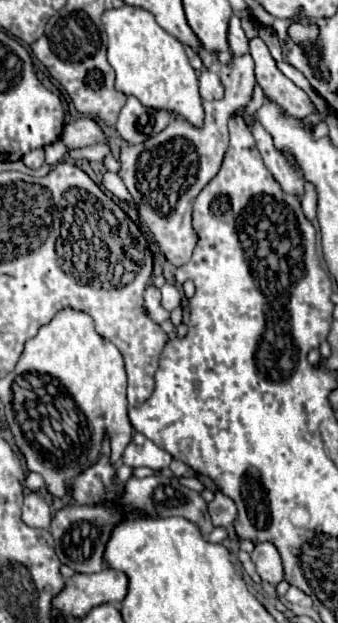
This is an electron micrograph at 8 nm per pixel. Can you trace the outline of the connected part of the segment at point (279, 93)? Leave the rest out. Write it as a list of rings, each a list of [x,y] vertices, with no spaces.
[[[256,36],[254,40],[250,40],[250,54],[256,62],[256,82],[264,90],[266,98],[274,100],[294,118],[308,118],[316,112],[310,96],[278,70],[276,60],[270,56],[268,46],[262,38]]]

